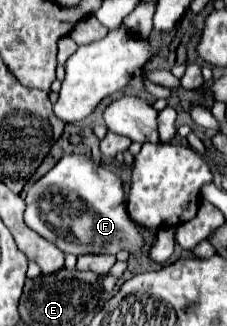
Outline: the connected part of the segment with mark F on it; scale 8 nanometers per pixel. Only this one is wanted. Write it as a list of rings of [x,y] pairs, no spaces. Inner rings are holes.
[[[63,156],[45,178],[35,182],[27,196],[25,222],[37,234],[57,244],[65,254],[117,254],[119,250],[137,252],[143,246],[143,236],[129,220],[123,204],[123,184],[119,176],[105,166],[97,166],[87,156]],[[53,188],[71,190],[69,196],[55,196]]]

